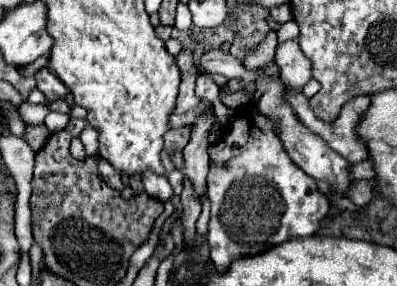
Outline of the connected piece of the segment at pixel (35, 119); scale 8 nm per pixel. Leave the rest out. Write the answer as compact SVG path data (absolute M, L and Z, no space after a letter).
M26 101L26 103L20 105L18 113L20 113L20 117L26 125L42 125L50 111L48 111L46 105L32 105L32 103Z

